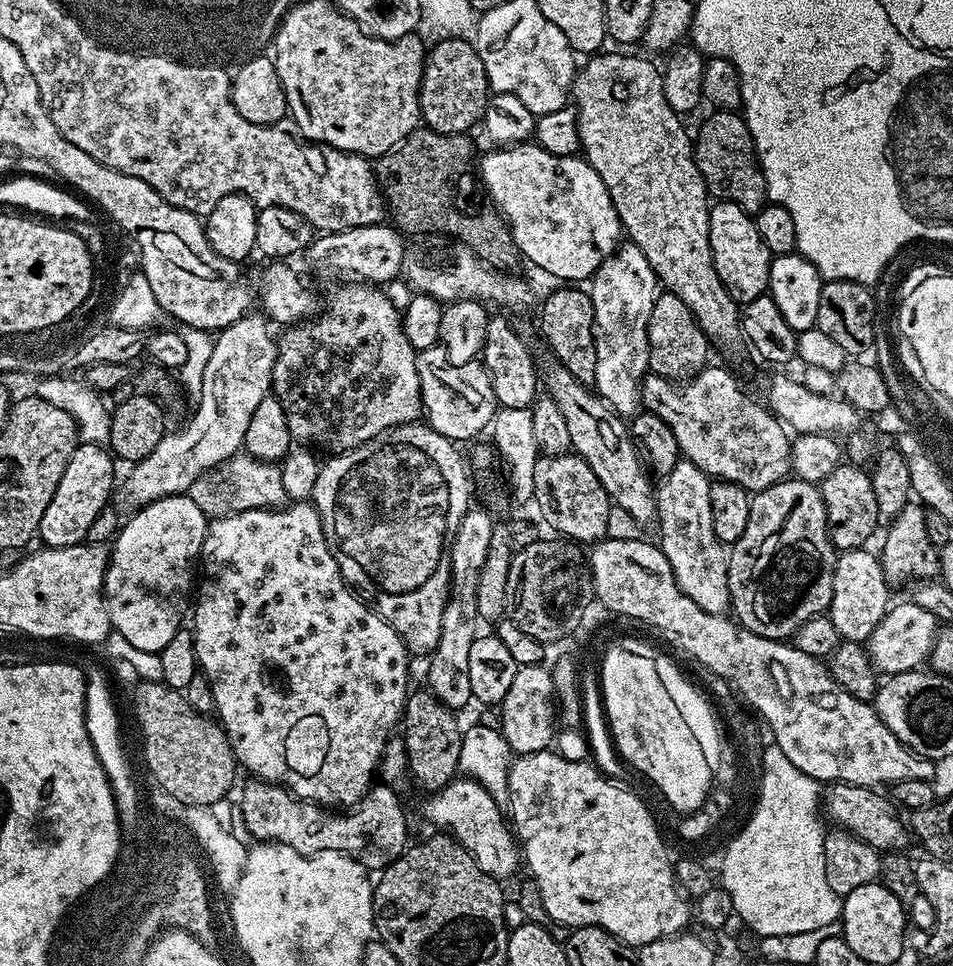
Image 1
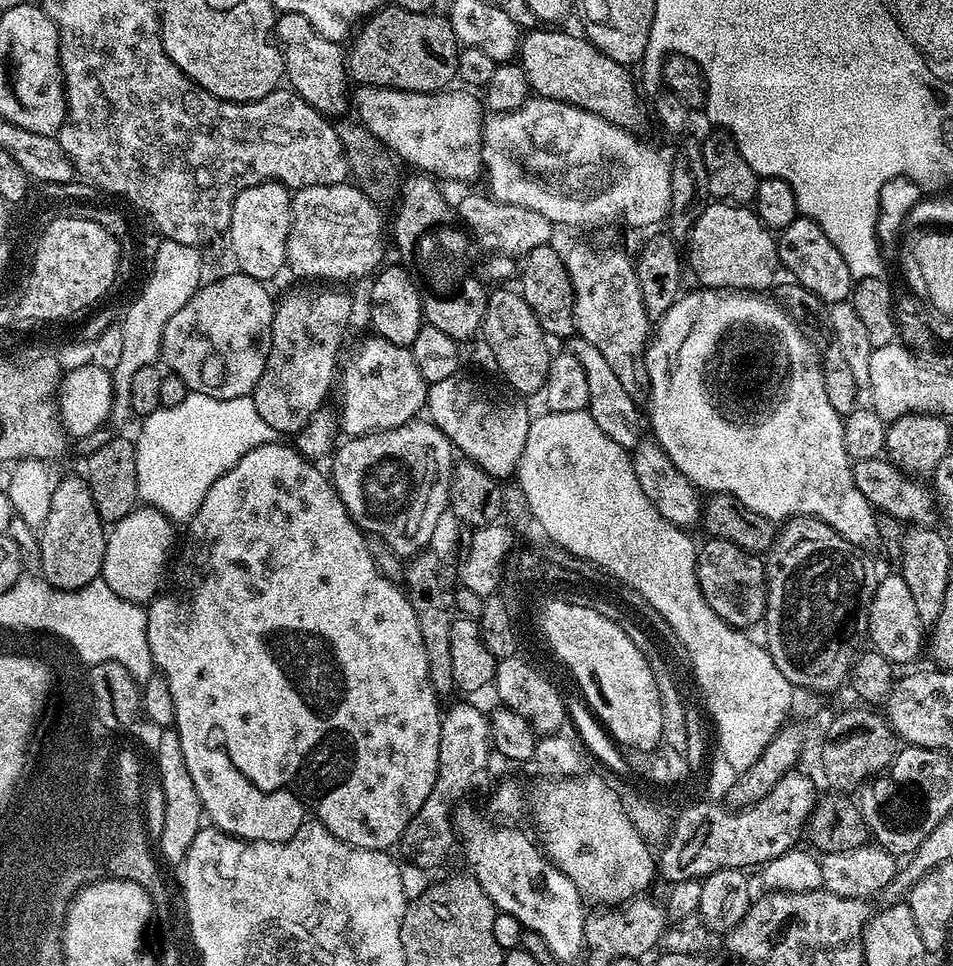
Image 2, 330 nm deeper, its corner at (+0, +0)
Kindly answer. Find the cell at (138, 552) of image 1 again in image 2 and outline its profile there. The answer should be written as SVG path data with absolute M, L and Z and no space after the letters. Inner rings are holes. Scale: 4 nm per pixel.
M147 506L135 507L132 512L126 514L123 522L111 525L104 545L102 578L106 582L106 586L110 586L110 590L114 590L114 594L118 594L118 598L129 600L141 606L147 605L156 599L162 588L160 583L163 580L165 583L166 580L164 567L167 566L168 555L172 552L172 528L174 529L173 521L166 519L158 509Z

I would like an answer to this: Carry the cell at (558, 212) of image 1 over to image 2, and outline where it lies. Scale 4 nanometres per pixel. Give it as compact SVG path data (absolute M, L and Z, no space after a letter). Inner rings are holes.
M359 85L357 89L352 96L353 105L358 108L357 119L403 163L405 161L416 167L413 169L440 180L464 182L481 175L486 116L483 103L475 97L475 93L466 90L433 93L396 91L372 85Z

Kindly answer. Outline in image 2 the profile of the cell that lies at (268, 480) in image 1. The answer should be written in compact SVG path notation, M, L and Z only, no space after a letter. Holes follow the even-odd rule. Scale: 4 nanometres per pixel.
M189 392L178 406L169 408L159 407L156 412L143 417L140 428L140 437L135 437L136 468L137 468L137 494L139 503L149 508L156 508L177 525L184 526L192 521L198 506L202 506L202 498L206 498L206 490L226 474L250 450L267 444L279 444L282 434L274 430L258 414L258 406L254 406L251 395L238 398L210 398L206 394Z

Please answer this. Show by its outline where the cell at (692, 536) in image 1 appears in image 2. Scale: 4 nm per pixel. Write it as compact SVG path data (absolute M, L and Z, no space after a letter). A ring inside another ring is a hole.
M576 244L566 252L564 265L574 290L574 318L579 339L590 342L606 358L610 370L614 370L632 400L647 401L649 386L644 355L648 352L650 321L642 302L633 257L624 252L599 252Z

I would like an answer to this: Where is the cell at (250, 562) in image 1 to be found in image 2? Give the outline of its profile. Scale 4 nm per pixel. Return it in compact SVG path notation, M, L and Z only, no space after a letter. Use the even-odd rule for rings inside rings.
M284 442L267 444L250 450L250 454L246 454L246 458L242 458L234 467L226 470L226 474L222 474L222 478L218 478L218 482L214 482L214 486L210 486L210 490L206 490L206 498L202 498L202 506L198 506L194 518L187 525L188 537L184 540L184 549L180 552L180 561L176 564L176 573L173 576L171 573L170 576L172 589L169 592L167 590L161 591L146 608L148 614L148 641L150 642L152 662L158 669L159 675L164 676L170 686L170 695L174 697L174 714L176 715L174 730L180 739L182 758L186 762L186 770L190 770L190 778L198 790L203 815L207 819L209 816L212 819L209 821L215 827L220 828L223 832L229 832L231 836L236 836L240 840L278 842L279 840L288 840L291 836L296 835L298 829L304 825L304 821L312 817L319 820L321 824L325 824L339 840L350 846L358 846L366 850L378 850L379 852L392 850L399 845L406 826L410 826L410 818L414 818L414 814L418 814L418 810L422 810L426 798L430 798L430 790L434 790L434 782L442 759L438 754L440 721L442 719L440 702L442 700L431 684L426 647L422 642L421 631L418 630L418 618L415 617L414 608L408 600L405 589L401 585L393 584L391 580L387 580L378 570L378 566L374 566L374 558L370 558L370 551L367 550L365 533L361 532L356 523L348 518L348 511L345 510L343 502L340 501L340 496L333 488L331 479L325 473L323 476L316 469L319 467L313 461L304 457L295 447L289 446L287 448L286 444Z

